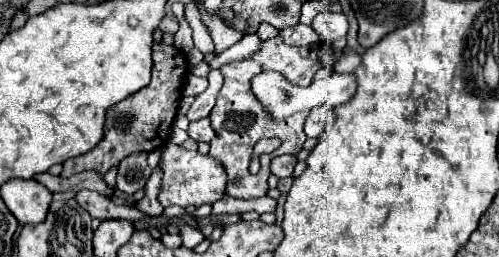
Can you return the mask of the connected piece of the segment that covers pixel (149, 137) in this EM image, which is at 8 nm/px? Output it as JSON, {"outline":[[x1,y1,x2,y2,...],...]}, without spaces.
{"outline":[[157,42,153,46,153,62,155,64,153,64,151,84,141,88,137,94,131,94,129,98,125,98,117,106,109,108,103,140,93,150,85,152,81,156,69,158,63,164,61,176,67,178,67,176,73,176,73,174,85,172,85,170,93,170,93,172,105,176,125,156,129,156,137,150,153,152,167,142,169,128,175,122,177,106,181,102,181,88,183,88,183,80,187,74,187,64,185,64,185,54,181,50,177,50,175,46,157,44]]}

